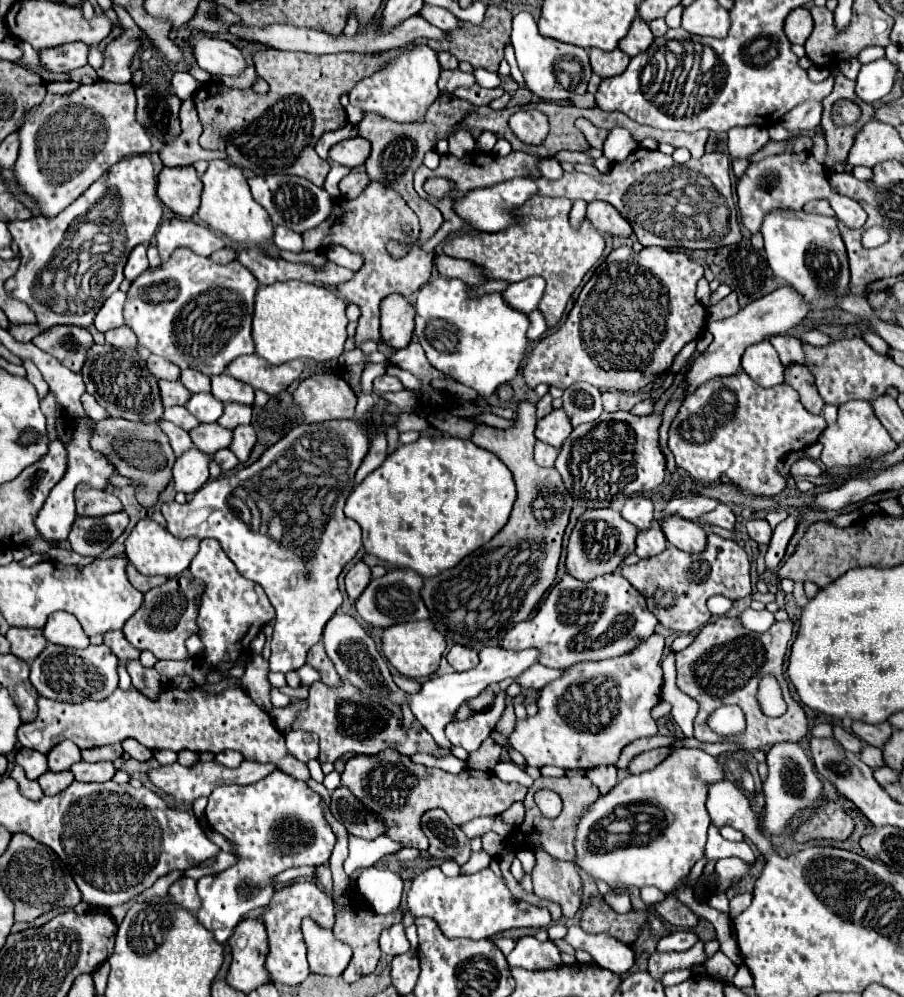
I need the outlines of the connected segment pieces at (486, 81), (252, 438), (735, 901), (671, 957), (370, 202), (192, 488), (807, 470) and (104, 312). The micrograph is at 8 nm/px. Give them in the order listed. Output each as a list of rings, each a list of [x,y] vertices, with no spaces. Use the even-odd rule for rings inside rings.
[[[474,69],[474,77],[476,77],[476,83],[482,87],[500,87],[498,73],[486,73],[482,69]]]
[[[240,425],[236,427],[234,431],[234,437],[232,437],[232,445],[230,445],[230,451],[238,457],[240,463],[244,463],[256,443],[256,433],[250,425]]]
[[[740,893],[740,895],[734,895],[730,899],[730,913],[732,917],[736,917],[738,913],[742,913],[744,909],[750,907],[750,901],[752,901],[752,893]]]
[[[698,941],[692,949],[684,951],[684,953],[654,953],[648,959],[648,973],[652,973],[652,977],[656,977],[658,981],[662,979],[664,973],[674,971],[674,969],[688,969],[696,963],[702,963],[706,959],[704,955],[704,943]]]
[[[370,181],[368,187],[364,189],[364,193],[358,199],[348,201],[348,199],[336,197],[332,215],[324,223],[320,223],[316,229],[310,229],[310,231],[302,233],[304,251],[324,251],[330,245],[342,245],[342,247],[350,249],[352,253],[360,253],[364,257],[362,269],[354,271],[352,279],[348,279],[348,281],[340,283],[338,287],[334,287],[338,297],[342,297],[348,303],[358,305],[360,311],[362,311],[362,315],[358,319],[356,335],[354,335],[356,347],[360,347],[364,341],[380,343],[380,319],[378,319],[380,317],[380,311],[378,311],[380,301],[390,293],[400,293],[400,295],[408,297],[414,291],[418,291],[432,275],[436,247],[448,235],[468,227],[468,223],[458,213],[454,213],[454,199],[440,199],[440,201],[430,199],[430,203],[442,211],[444,223],[438,229],[438,233],[430,241],[426,241],[426,245],[418,244],[420,225],[414,211],[406,205],[406,201],[396,191],[386,189],[378,181]],[[402,225],[412,227],[410,237],[402,231]],[[388,239],[400,239],[400,241],[403,239],[404,244],[412,244],[412,251],[402,259],[392,259],[386,251],[386,241]]]
[[[192,447],[182,457],[178,457],[174,463],[174,469],[172,469],[174,489],[182,491],[186,495],[196,493],[210,477],[208,461],[210,461],[210,455],[202,453],[196,447]]]
[[[804,455],[803,458],[800,458],[800,460],[796,461],[792,467],[790,467],[790,475],[792,477],[795,476],[810,476],[815,477],[815,475],[818,475],[818,473],[815,473],[815,463],[812,462],[812,460],[807,461],[807,456]]]
[[[116,291],[112,293],[102,309],[98,311],[96,319],[94,319],[94,327],[102,333],[110,331],[110,329],[116,329],[116,327],[122,327],[124,325],[124,319],[122,319],[122,307],[124,307],[124,301],[126,301],[126,295],[122,291]]]

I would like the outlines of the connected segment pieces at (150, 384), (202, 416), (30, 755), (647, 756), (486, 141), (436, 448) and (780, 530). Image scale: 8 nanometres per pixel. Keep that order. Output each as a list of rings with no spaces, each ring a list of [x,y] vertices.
[[[98,345],[88,351],[88,359],[82,367],[86,391],[108,411],[110,417],[126,421],[158,421],[162,417],[162,403],[158,393],[158,379],[148,373],[144,359],[132,349],[114,349],[110,345]]]
[[[196,393],[186,403],[186,409],[200,421],[200,423],[214,423],[222,415],[224,405],[212,397],[212,393]]]
[[[18,749],[16,753],[16,763],[26,771],[26,777],[28,779],[38,779],[46,769],[46,755],[42,753],[36,753],[34,749]]]
[[[660,747],[660,749],[652,749],[652,751],[646,751],[646,753],[640,753],[628,763],[626,771],[636,775],[636,773],[642,773],[642,771],[654,769],[658,763],[662,763],[668,757],[668,753],[670,753],[670,747]]]
[[[484,131],[478,139],[476,139],[476,147],[480,149],[480,151],[492,151],[494,149],[494,145],[496,145],[496,135],[494,133],[488,133],[488,131]]]
[[[422,435],[418,441],[398,447],[376,471],[354,485],[344,513],[362,527],[366,553],[396,567],[410,567],[422,577],[436,577],[488,543],[508,523],[514,501],[512,473],[494,453],[476,447],[470,439]]]
[[[788,517],[784,519],[776,529],[774,529],[774,535],[770,539],[770,545],[768,545],[768,551],[766,551],[766,569],[768,571],[776,571],[780,559],[784,557],[784,551],[786,551],[786,545],[790,541],[790,537],[794,535],[794,529],[798,525],[798,517]]]

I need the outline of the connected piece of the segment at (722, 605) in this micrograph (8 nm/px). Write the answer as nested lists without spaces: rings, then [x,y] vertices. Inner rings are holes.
[[[716,595],[716,597],[710,597],[710,599],[708,599],[708,611],[710,611],[712,615],[726,615],[730,607],[732,607],[732,601],[726,599],[726,597]]]

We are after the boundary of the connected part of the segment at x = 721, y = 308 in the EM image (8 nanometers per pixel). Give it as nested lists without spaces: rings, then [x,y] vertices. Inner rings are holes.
[[[730,293],[728,297],[724,297],[722,301],[718,301],[716,305],[712,305],[708,309],[708,321],[714,321],[714,319],[724,319],[724,317],[730,317],[738,311],[738,299],[734,297],[734,293]]]

